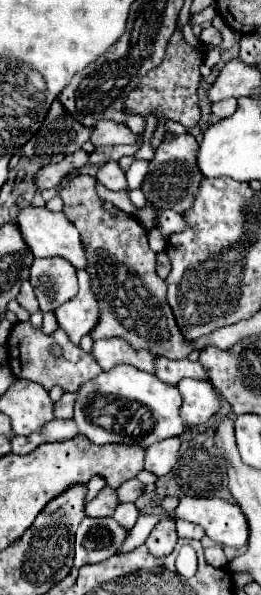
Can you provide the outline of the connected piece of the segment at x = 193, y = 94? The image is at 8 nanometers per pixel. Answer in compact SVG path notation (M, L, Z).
M209 26L199 34L197 48L185 42L181 30L175 30L169 40L161 66L153 68L145 78L141 78L137 88L131 90L131 94L125 98L127 100L125 110L129 110L129 114L141 114L143 118L147 118L149 114L155 114L157 120L173 120L187 128L193 128L201 120L197 90L203 78L201 78L199 66L203 64L205 46L217 46L217 44L221 44L221 32L215 26Z

